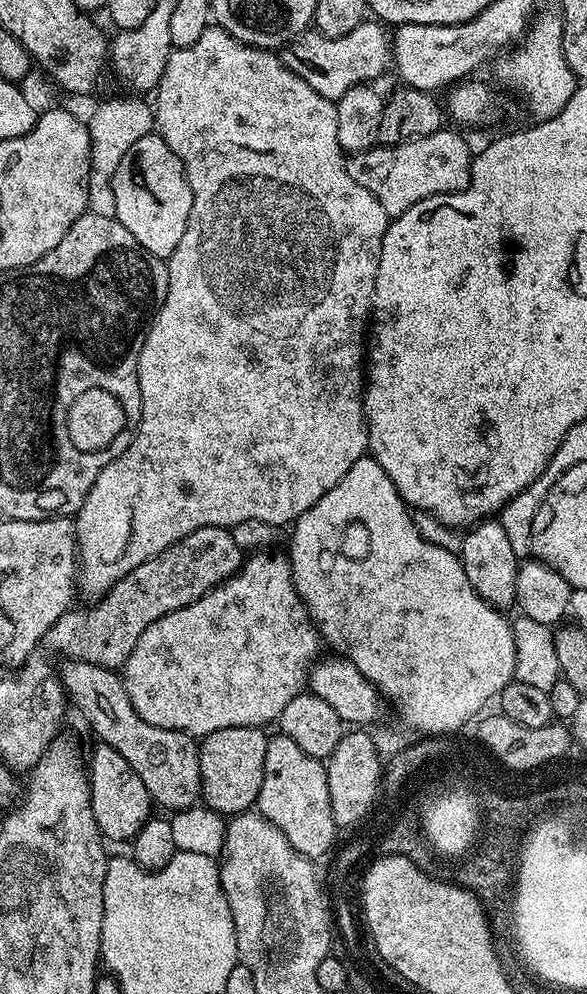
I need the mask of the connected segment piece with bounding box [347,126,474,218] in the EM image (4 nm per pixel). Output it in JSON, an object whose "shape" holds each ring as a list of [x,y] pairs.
{"shape":[[[445,126],[439,132],[426,134],[420,138],[407,140],[401,144],[380,144],[347,157],[350,178],[358,186],[366,186],[374,198],[382,202],[382,210],[390,218],[400,216],[410,206],[430,198],[434,194],[461,192],[472,177],[472,157],[474,155],[463,135],[451,132]]]}

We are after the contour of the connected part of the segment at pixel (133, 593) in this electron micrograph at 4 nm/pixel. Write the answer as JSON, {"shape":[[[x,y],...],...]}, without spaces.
{"shape":[[[202,526],[154,558],[142,562],[142,566],[134,566],[134,570],[114,582],[110,591],[93,603],[96,604],[93,608],[69,608],[54,622],[43,643],[69,660],[81,660],[97,669],[123,669],[130,658],[130,650],[138,646],[138,638],[142,638],[146,626],[158,622],[167,612],[178,610],[176,604],[183,608],[190,606],[190,602],[223,584],[236,574],[245,559],[245,549],[234,542],[229,529]]]}

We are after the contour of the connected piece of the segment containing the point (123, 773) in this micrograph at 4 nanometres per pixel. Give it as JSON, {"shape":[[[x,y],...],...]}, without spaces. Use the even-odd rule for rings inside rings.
{"shape":[[[97,743],[95,747],[92,757],[87,757],[86,771],[92,809],[96,824],[100,827],[100,835],[109,841],[131,842],[138,830],[142,830],[144,823],[153,815],[154,801],[146,786],[142,786],[142,778],[134,774],[130,762],[126,762],[126,758],[118,754],[118,750],[101,743]]]}

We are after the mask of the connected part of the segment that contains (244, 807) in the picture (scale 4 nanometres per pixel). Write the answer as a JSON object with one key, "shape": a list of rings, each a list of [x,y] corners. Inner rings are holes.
{"shape":[[[263,727],[227,728],[214,730],[199,741],[203,803],[225,818],[249,811],[262,790],[269,741],[264,732]]]}

